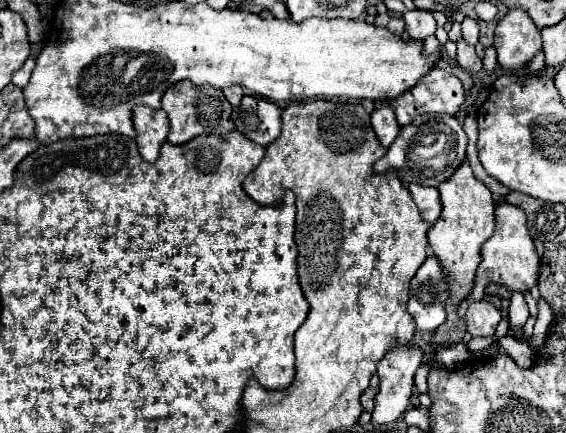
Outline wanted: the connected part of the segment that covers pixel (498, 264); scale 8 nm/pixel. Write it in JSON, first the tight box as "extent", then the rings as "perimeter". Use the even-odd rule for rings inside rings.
{"extent":[457,201,539,317],"perimeter":[[[497,201],[495,207],[495,233],[481,247],[481,263],[477,267],[475,287],[472,293],[463,300],[457,309],[457,314],[464,317],[468,307],[484,297],[484,289],[489,283],[499,283],[509,287],[511,291],[527,293],[537,285],[539,279],[539,257],[533,247],[533,239],[525,227],[525,215],[519,207],[511,207],[509,203]]]}

